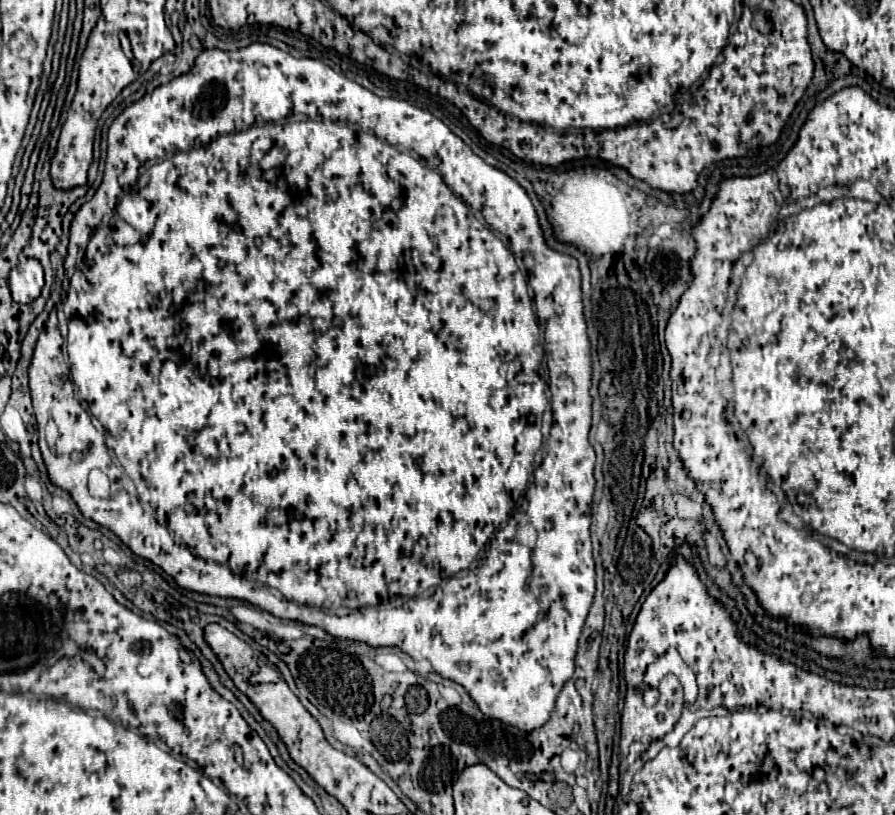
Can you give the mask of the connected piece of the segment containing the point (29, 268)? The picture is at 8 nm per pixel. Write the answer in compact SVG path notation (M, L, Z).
M22 259L8 275L12 299L32 303L44 287L44 269L38 259Z

